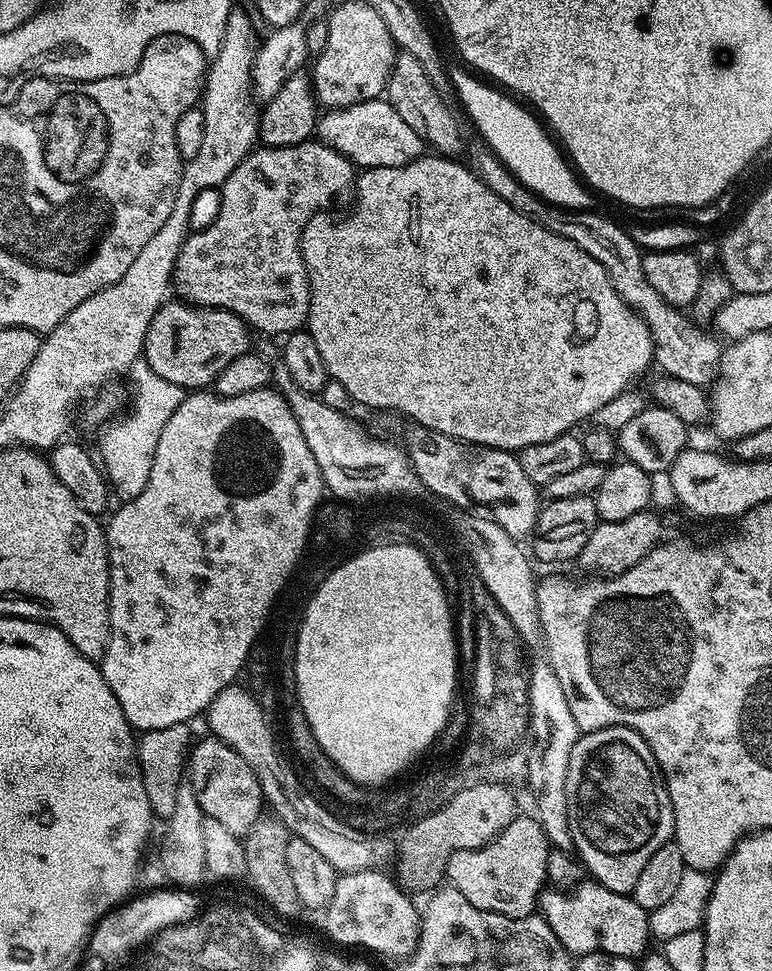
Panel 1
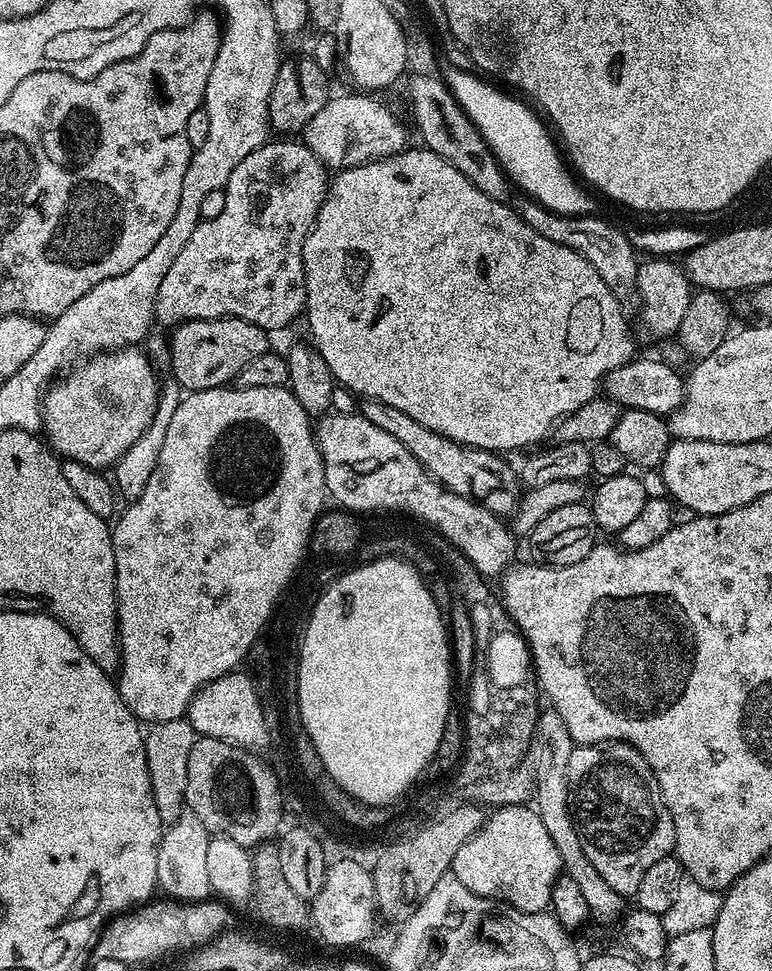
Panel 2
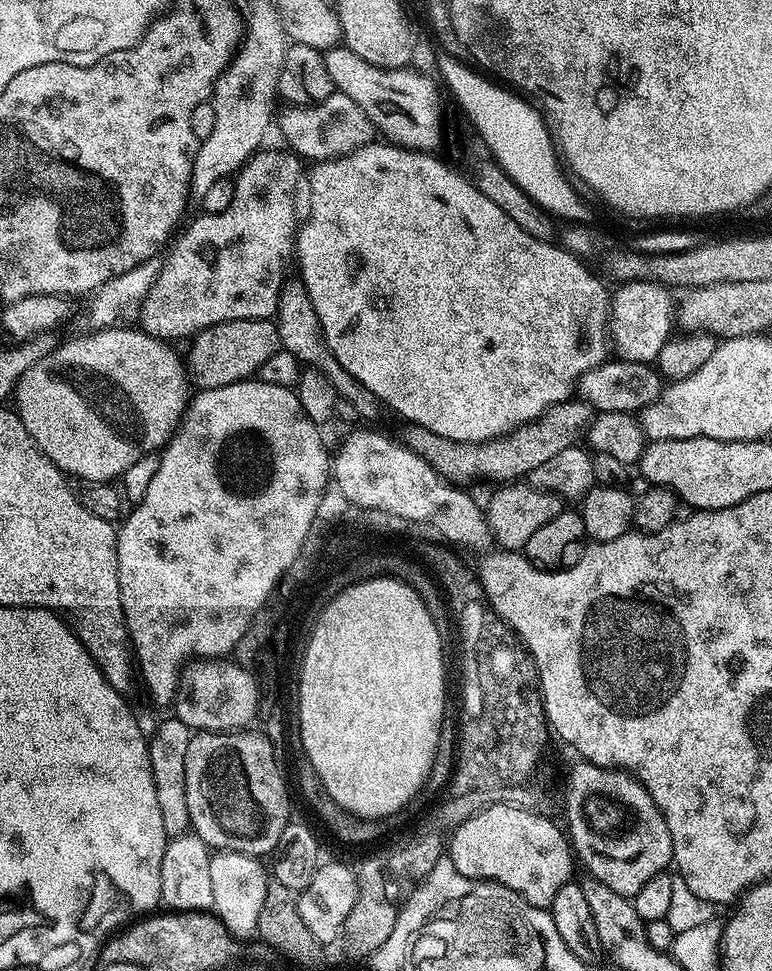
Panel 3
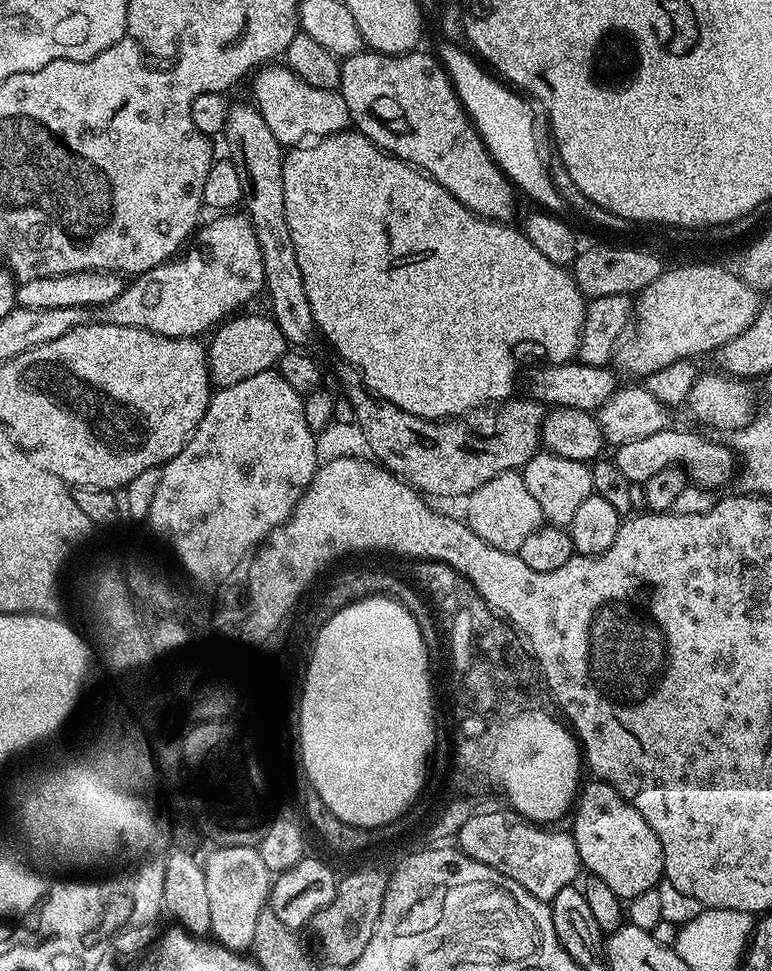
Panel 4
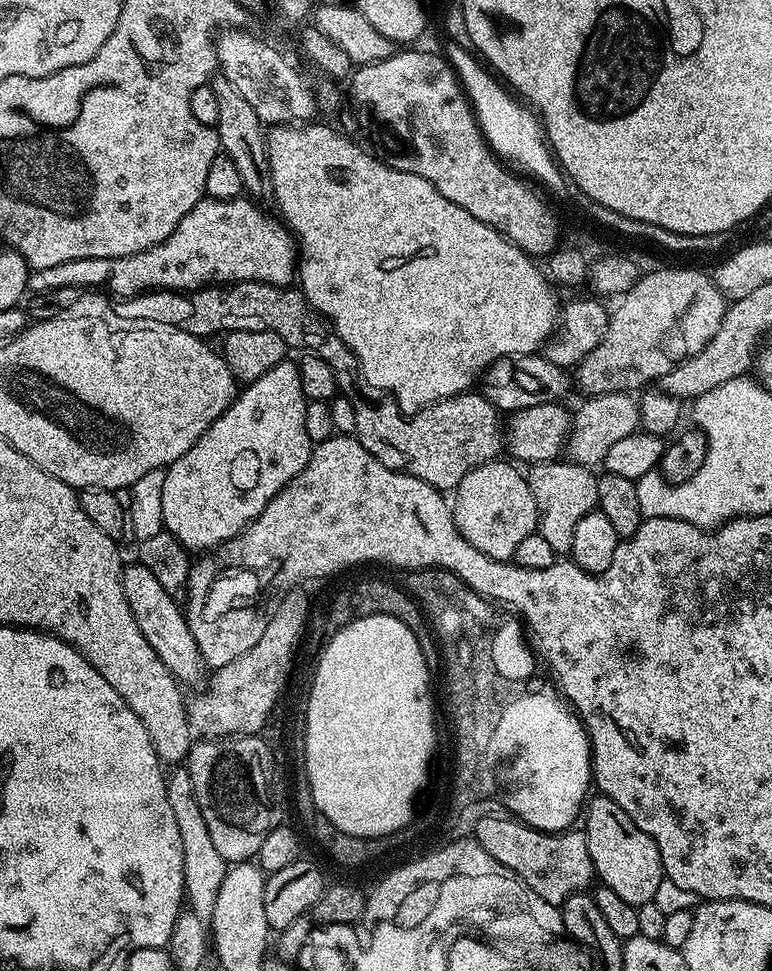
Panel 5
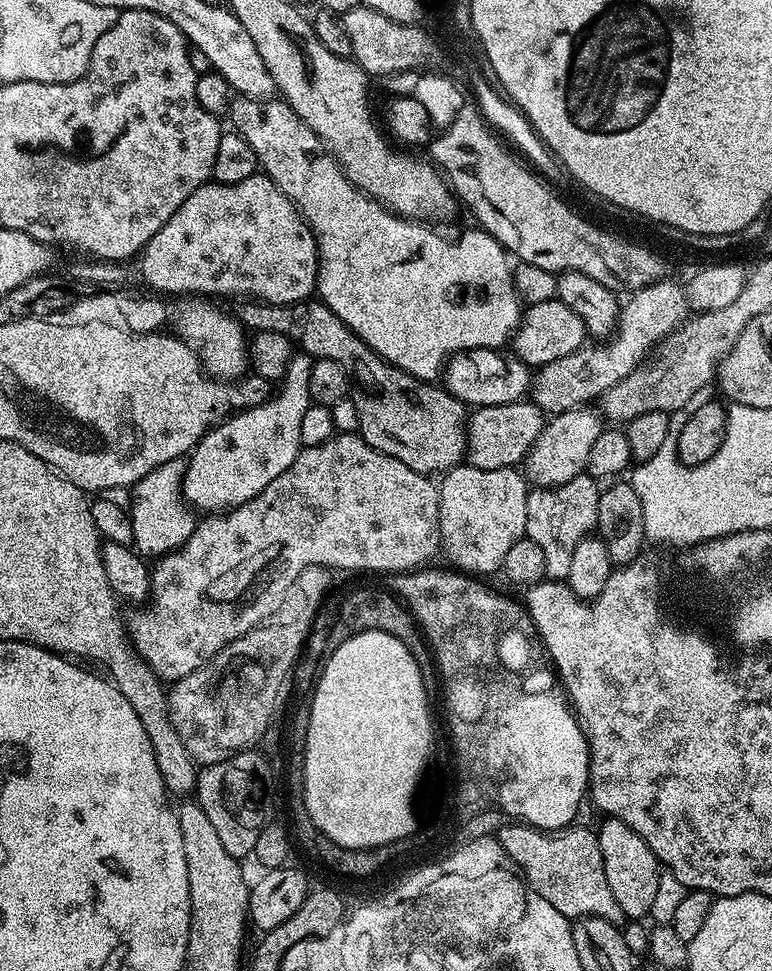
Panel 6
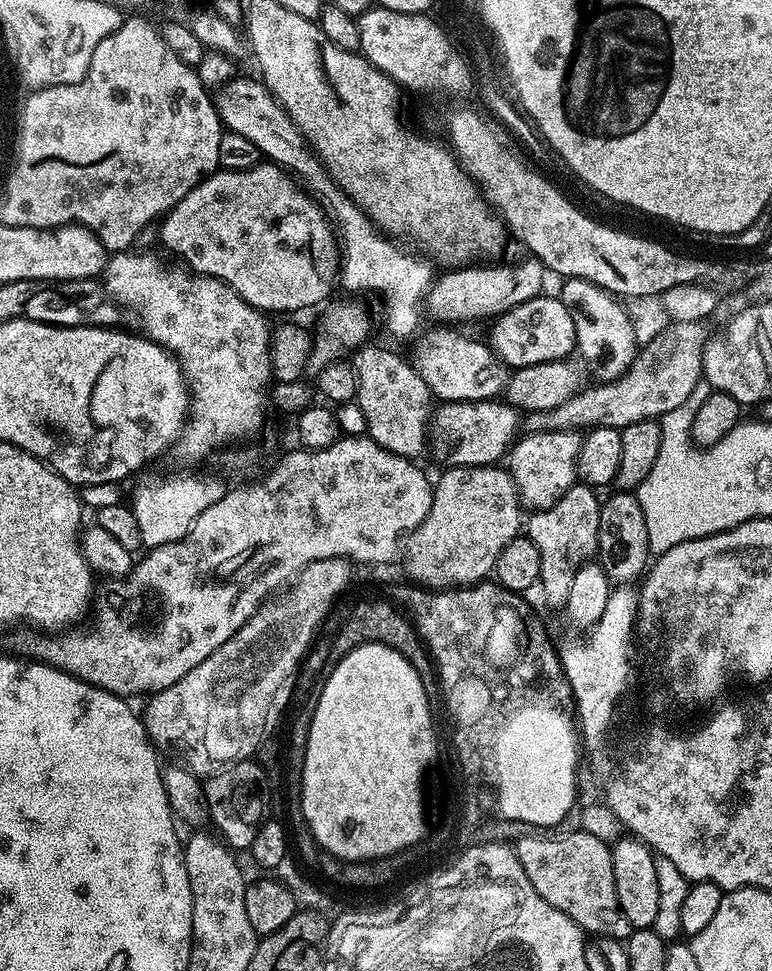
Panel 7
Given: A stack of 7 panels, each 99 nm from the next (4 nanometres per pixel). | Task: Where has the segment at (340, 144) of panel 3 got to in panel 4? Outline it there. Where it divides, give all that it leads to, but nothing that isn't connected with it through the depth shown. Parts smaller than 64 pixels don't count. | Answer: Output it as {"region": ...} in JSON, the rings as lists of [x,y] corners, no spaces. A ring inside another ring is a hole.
{"region":[[[276,66],[265,67],[260,70],[265,72],[257,71],[251,77],[252,96],[256,99],[252,100],[277,142],[283,146],[300,146],[309,138],[323,138],[349,127],[346,102],[339,91],[318,90],[318,86],[302,82],[287,66],[272,67]]]}

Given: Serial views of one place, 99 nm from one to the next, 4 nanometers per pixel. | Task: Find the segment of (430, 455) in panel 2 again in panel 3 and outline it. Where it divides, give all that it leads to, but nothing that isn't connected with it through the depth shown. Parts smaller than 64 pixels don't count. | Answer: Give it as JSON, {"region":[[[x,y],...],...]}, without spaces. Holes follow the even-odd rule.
{"region":[[[290,278],[281,285],[274,323],[278,330],[280,347],[294,354],[301,365],[314,368],[329,378],[333,383],[337,399],[348,400],[358,412],[360,419],[372,420],[382,411],[382,405],[374,393],[366,389],[366,386],[354,378],[334,357],[333,351],[325,340],[325,335],[322,334],[321,322],[318,320],[318,314],[314,311],[313,303],[310,302],[302,280]]]}

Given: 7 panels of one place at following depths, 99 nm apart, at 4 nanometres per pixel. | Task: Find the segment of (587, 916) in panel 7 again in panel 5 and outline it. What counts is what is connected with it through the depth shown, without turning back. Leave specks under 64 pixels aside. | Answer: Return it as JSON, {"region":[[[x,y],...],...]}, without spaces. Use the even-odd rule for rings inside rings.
{"region":[[[490,814],[478,822],[474,838],[502,866],[514,870],[514,874],[534,894],[554,905],[563,904],[566,898],[583,892],[594,880],[596,871],[590,862],[590,850],[586,846],[583,831],[565,830],[561,832],[544,832],[521,823],[516,818],[503,820],[503,815]]]}

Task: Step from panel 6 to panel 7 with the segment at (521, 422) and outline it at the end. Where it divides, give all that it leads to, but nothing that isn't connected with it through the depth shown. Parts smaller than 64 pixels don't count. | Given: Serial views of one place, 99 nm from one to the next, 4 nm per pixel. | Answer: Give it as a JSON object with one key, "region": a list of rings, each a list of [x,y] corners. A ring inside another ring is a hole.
{"region":[[[450,400],[441,403],[435,409],[430,424],[436,427],[436,433],[431,433],[430,444],[440,448],[446,459],[452,460],[456,466],[492,466],[505,459],[511,449],[522,416],[515,408],[501,402],[490,400]]]}

